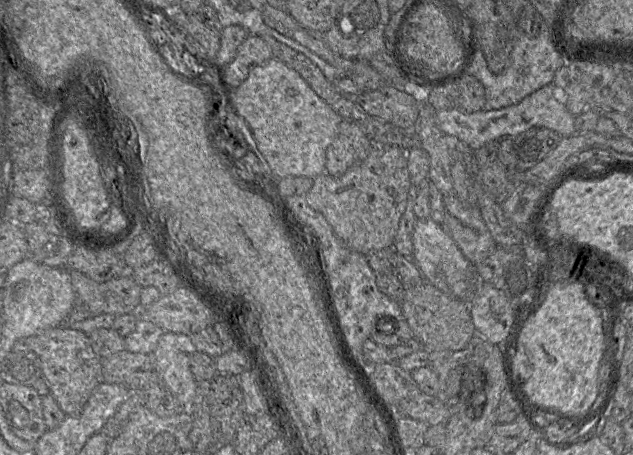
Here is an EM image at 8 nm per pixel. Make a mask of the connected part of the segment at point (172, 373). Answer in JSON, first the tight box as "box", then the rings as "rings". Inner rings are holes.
{"box":[152,332,199,409],"rings":[[[164,332],[158,340],[156,349],[152,353],[161,383],[172,393],[183,409],[190,407],[197,394],[199,383],[194,378],[189,366],[190,356],[195,351],[196,348],[190,336],[181,333]]]}

